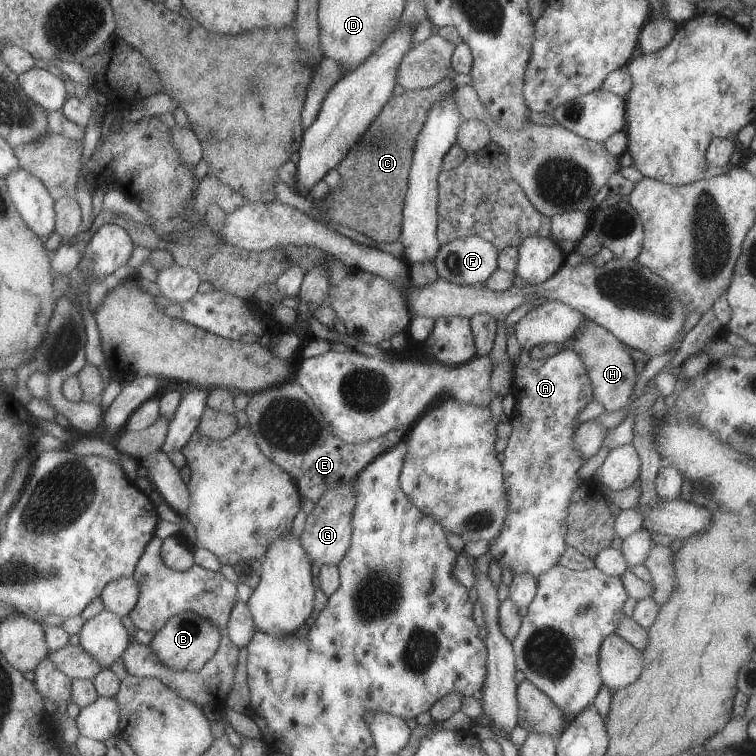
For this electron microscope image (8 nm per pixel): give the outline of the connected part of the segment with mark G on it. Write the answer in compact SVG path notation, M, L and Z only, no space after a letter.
M355 479L341 484L339 488L325 490L321 498L314 502L311 514L306 516L304 529L300 534L300 543L309 556L311 562L317 567L323 565L336 565L349 548L351 536L351 514L355 506Z

